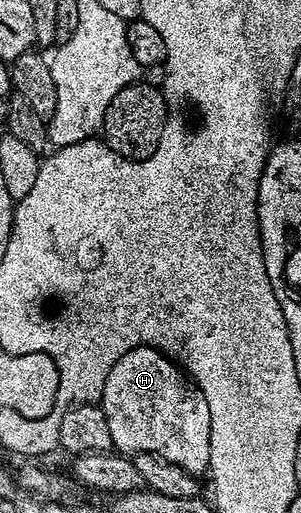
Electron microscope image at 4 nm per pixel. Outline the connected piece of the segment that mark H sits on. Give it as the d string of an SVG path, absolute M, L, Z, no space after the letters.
M153 346L133 348L115 360L111 372L107 372L99 405L105 413L114 451L125 456L151 454L189 476L204 475L208 471L211 456L211 412L207 412L207 402L197 387L187 381L186 375Z

